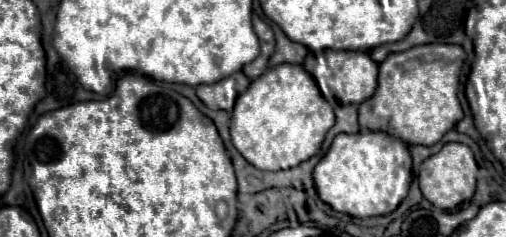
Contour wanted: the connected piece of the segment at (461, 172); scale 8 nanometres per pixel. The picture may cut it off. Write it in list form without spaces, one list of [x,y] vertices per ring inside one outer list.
[[[446,143],[436,155],[428,157],[420,167],[420,191],[422,195],[438,209],[454,209],[460,203],[472,199],[476,189],[476,173],[478,165],[468,145],[462,143]]]

